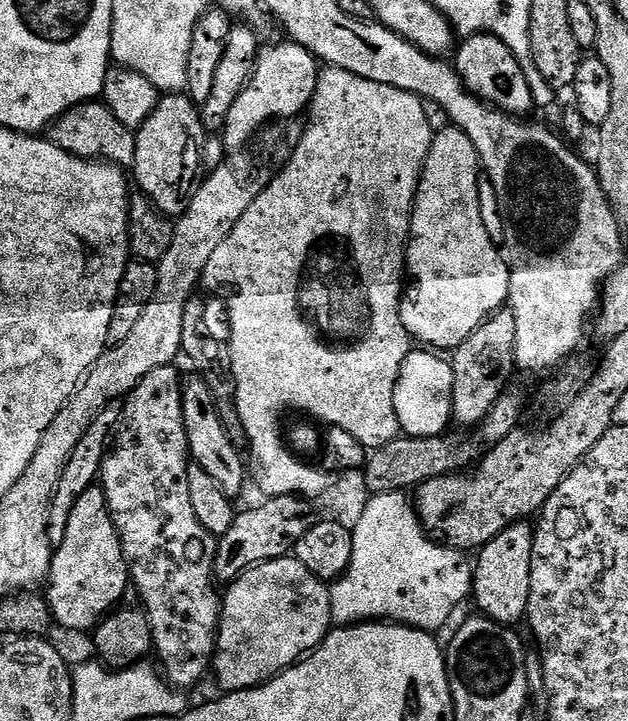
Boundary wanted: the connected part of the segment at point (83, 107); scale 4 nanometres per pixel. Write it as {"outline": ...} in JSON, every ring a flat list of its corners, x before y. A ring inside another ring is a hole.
{"outline":[[99,99,90,100,87,104,79,104,63,112,59,118,52,121,46,136,62,150,89,162,107,162,125,170,131,169,134,162,135,131,122,126,122,122,114,118,107,104]]}

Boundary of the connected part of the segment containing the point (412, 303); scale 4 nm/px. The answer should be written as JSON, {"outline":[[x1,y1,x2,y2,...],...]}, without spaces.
{"outline":[[445,126,439,129,433,135,428,156,424,159,424,173,420,175,416,201,412,207,412,230,406,249,406,276,410,283,403,289,400,301,402,326,406,326,408,335,412,337,417,345,427,346,432,350,444,350,440,348,448,348,447,350,456,349,462,342,466,342,466,338,470,338,470,334,474,334,474,330,478,330,478,326,482,326,489,316,496,315,501,308,508,304,508,261,502,255,497,241,496,244,492,241,492,236,488,233,487,226,484,225,484,212,480,209,480,180,482,184,482,165,480,156,474,150,474,142,470,142,470,138,466,138,466,134,461,128]]}

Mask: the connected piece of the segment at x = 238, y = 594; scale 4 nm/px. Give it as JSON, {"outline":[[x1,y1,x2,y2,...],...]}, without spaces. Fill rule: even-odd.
{"outline":[[291,555,255,564,227,585,220,606,216,655,211,671,225,693,259,688,292,667,322,643,333,627,332,607,325,581,318,579]]}

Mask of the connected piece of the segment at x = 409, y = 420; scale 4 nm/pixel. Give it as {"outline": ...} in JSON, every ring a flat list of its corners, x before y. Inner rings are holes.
{"outline":[[413,350,409,352,398,382,394,386,394,410,401,426,407,426,409,436,438,436,449,431,452,419,452,387,454,370,443,355,432,350],[408,424,412,424,408,428]]}

